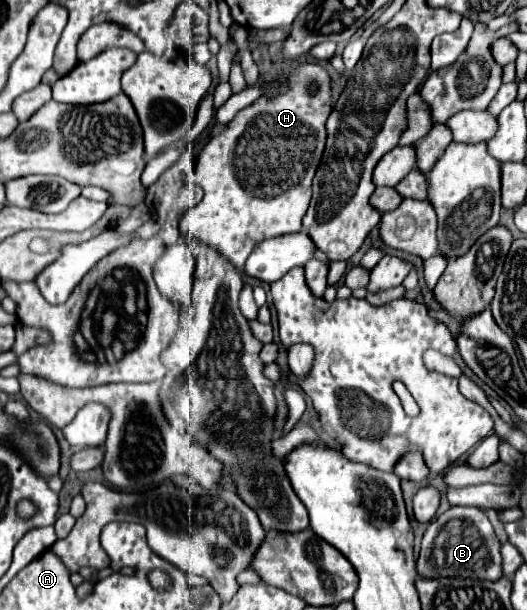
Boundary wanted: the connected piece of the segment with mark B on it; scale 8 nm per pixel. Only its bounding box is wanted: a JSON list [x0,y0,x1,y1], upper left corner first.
[417,505,503,581]

